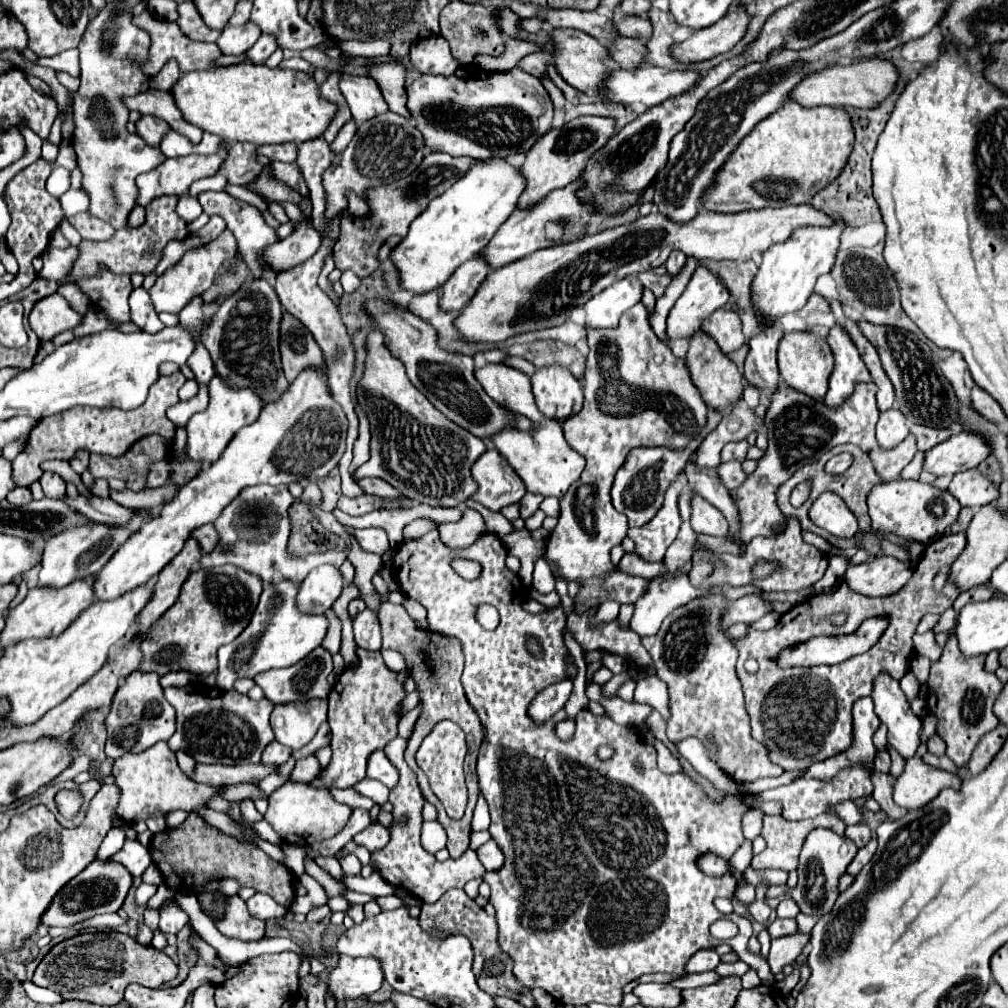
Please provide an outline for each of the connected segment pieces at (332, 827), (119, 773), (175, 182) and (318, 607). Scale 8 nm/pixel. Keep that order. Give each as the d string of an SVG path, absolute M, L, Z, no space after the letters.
M283 783L269 795L269 809L265 813L265 821L283 837L285 843L311 847L313 843L325 841L341 833L347 819L351 817L351 807L337 803L327 789L315 789L307 783Z
M165 741L149 747L143 753L125 753L123 757L115 759L113 775L115 775L115 783L121 787L121 801L117 807L117 817L121 817L127 823L147 820L159 814L166 815L179 809L187 812L203 809L203 807L207 807L207 801L215 795L221 795L223 799L229 799L229 801L241 801L246 798L256 801L268 798L257 786L252 784L238 784L217 789L211 785L195 783L193 779L189 779L187 775L181 773L175 753L167 747Z
M191 154L183 157L165 159L153 171L141 173L137 177L139 187L139 205L147 205L163 195L187 195L193 181L211 177L219 171L223 157L218 154Z
M329 565L317 567L299 585L297 607L307 613L323 615L325 609L331 607L335 603L335 599L341 595L343 587L345 585L343 585L343 577L341 577L339 569L329 567Z

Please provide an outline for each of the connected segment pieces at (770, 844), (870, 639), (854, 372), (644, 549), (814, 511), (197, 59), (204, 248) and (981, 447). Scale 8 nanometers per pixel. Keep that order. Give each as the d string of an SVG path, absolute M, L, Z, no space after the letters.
M827 813L817 815L813 819L801 819L801 821L787 821L781 815L765 815L761 835L765 837L767 847L765 847L765 851L759 853L759 859L755 859L751 863L751 867L753 869L785 869L785 871L793 871L797 867L801 843L805 841L805 835L815 827L825 827L825 829L831 829L831 831L835 831L839 835L845 831L845 823L839 817L827 815Z
M875 617L875 619L867 619L863 621L863 625L851 633L851 635L841 635L841 637L813 637L801 645L795 645L791 649L785 649L779 657L779 665L781 667L813 667L813 665L835 665L841 663L853 655L865 653L867 649L871 649L877 639L881 637L881 633L887 627L887 619L883 617Z
M833 327L829 331L827 343L831 345L835 367L829 379L829 391L823 401L827 407L839 407L855 391L855 385L871 381L871 375L861 361L851 337L841 327Z
M665 499L661 511L645 523L645 527L629 529L629 537L635 541L635 553L649 561L657 563L663 559L667 547L675 541L679 533L681 517L677 509L677 499Z
M837 493L821 495L811 505L809 517L817 527L843 539L851 539L859 529L855 513L847 507L847 503Z
M145 11L143 15L137 15L137 17L133 19L133 23L137 23L137 27L149 31L149 35L151 35L149 61L147 61L145 67L143 67L143 71L145 71L147 75L155 75L155 73L157 73L165 63L167 63L167 59L171 59L171 57L175 57L175 59L179 61L183 73L189 73L189 71L209 69L211 63L213 63L213 59L217 59L217 57L221 55L221 51L219 51L219 47L217 47L215 43L201 43L201 41L193 41L193 39L189 39L189 37L185 37L185 35L181 33L181 29L177 27L177 23L171 23L171 21L159 19L159 17L151 15L149 11Z
M225 229L217 239L209 241L207 245L201 245L197 249L191 249L187 251L181 261L173 267L169 267L159 279L157 283L149 289L149 295L153 299L153 305L155 305L155 311L161 313L161 311L167 311L167 313L179 313L181 307L185 307L185 303L193 297L193 295L199 295L203 291L207 291L213 281L215 281L215 275L219 273L221 269L221 263L225 263L225 259L231 259L233 257L233 251L237 251L237 241L233 239L233 233L229 229Z
M961 431L935 445L933 451L925 451L923 471L931 473L933 477L953 477L959 471L977 467L989 453L991 449L987 447L985 439Z

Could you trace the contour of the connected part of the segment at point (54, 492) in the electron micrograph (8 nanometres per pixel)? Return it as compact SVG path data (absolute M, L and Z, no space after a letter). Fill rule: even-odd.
M45 471L43 477L39 479L39 483L41 483L41 487L43 487L45 497L49 497L49 499L63 499L63 497L67 495L67 491L65 491L67 485L65 485L65 481L63 481L57 473Z

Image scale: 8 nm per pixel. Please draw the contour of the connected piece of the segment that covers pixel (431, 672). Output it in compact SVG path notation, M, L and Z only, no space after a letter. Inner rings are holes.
M389 601L381 604L381 611L379 611L379 621L381 621L381 631L383 631L383 647L381 649L393 649L393 651L399 651L403 657L405 657L405 663L407 663L407 673L409 677L415 679L415 685L417 685L417 691L419 691L419 703L421 703L421 715L415 723L415 729L413 729L413 735L409 737L409 745L407 745L407 751L405 751L405 761L409 763L409 767L415 771L417 775L417 781L423 789L423 793L427 795L427 801L433 803L437 807L437 821L443 825L443 829L447 831L447 849L451 853L453 859L461 857L467 847L469 847L469 835L471 835L471 817L473 817L473 809L475 809L477 803L477 797L479 797L479 787L477 787L477 773L475 773L475 761L477 761L477 753L479 753L479 745L483 741L483 729L481 729L481 723L477 719L477 713L473 711L473 707L469 707L467 699L465 699L465 693L463 693L463 687L461 687L461 671L463 671L463 649L461 649L461 641L455 639L455 637L447 637L443 633L435 633L435 631L429 631L429 629L421 629L415 625L415 621L407 615L405 607L403 605L396 605ZM443 719L451 719L453 723L457 723L465 735L467 735L467 769L471 767L471 771L467 771L467 789L469 789L469 796L467 802L467 809L465 809L465 815L463 819L459 821L453 821L451 817L447 817L441 801L437 801L437 797L431 793L429 789L429 783L427 783L427 777L425 773L417 767L415 763L415 751L419 749L423 737L433 729L433 725L437 721L443 721Z

